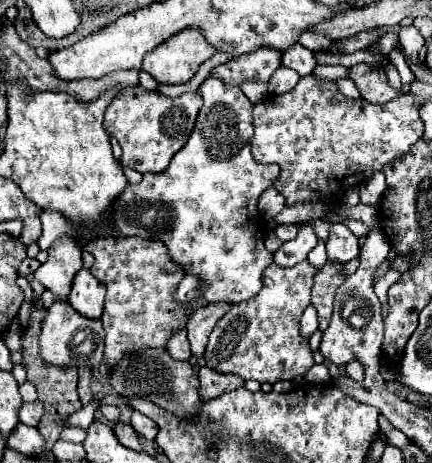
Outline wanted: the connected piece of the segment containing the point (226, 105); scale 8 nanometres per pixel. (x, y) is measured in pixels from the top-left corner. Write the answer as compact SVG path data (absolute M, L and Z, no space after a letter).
M206 78L200 86L200 92L202 92L202 98L204 98L204 104L200 108L200 114L198 114L198 120L196 120L196 126L194 126L194 132L192 136L188 138L188 142L184 144L184 148L180 152L174 154L170 166L160 172L160 174L154 174L154 172L146 172L142 182L140 184L130 184L124 194L120 194L120 198L114 202L112 210L110 210L110 218L112 218L112 228L110 228L110 234L112 236L140 236L140 238L150 238L150 240L160 240L168 246L168 252L170 256L184 268L186 274L194 274L198 280L200 280L200 298L204 302L228 302L228 304L236 304L236 302L244 302L248 298L252 298L254 294L260 292L262 288L262 272L272 264L272 254L266 250L264 246L264 220L260 216L260 210L258 210L258 200L262 196L264 190L272 188L276 184L276 180L280 178L280 166L278 164L262 164L262 162L256 162L254 156L252 156L252 146L250 146L250 140L252 140L252 134L254 134L254 126L252 126L252 102L242 94L240 88L226 88L218 78Z

